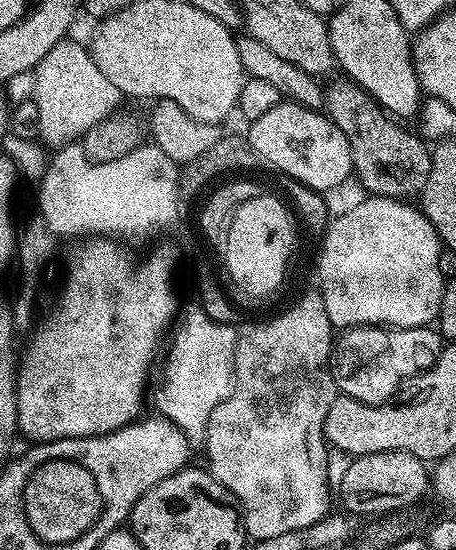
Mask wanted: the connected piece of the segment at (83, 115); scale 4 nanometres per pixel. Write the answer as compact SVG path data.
M73 38L61 40L51 50L48 50L48 54L34 68L32 79L34 79L32 99L37 106L37 121L40 127L39 141L46 143L50 150L59 150L79 141L92 126L109 119L122 101L118 88L115 88L96 68L91 60L89 49L74 41Z

